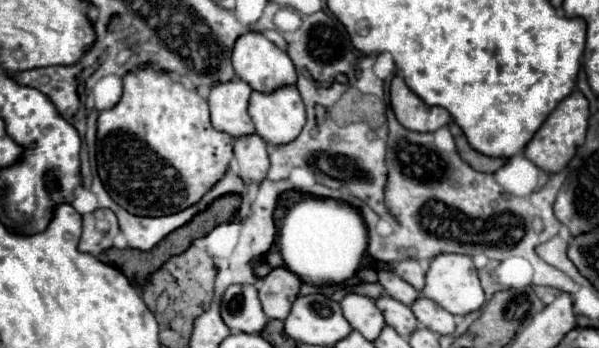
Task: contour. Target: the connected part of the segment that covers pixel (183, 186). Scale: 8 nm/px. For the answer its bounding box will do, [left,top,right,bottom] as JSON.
[97,67,233,217]

